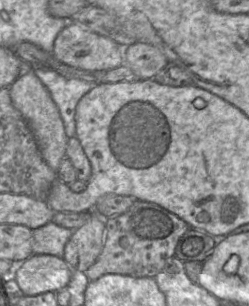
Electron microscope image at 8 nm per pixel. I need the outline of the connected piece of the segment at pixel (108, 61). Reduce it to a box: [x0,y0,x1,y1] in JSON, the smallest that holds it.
[53,21,124,72]

